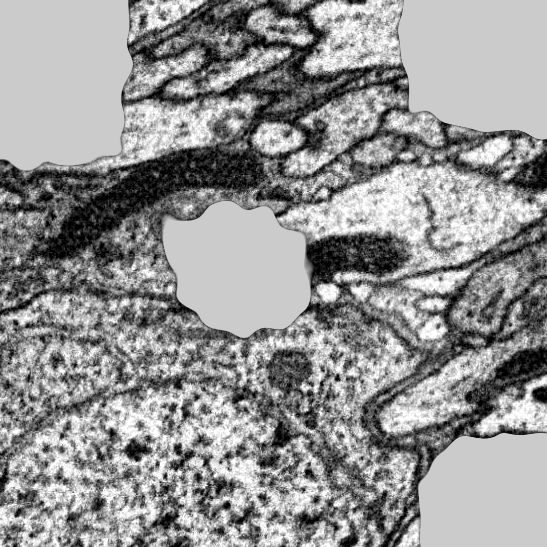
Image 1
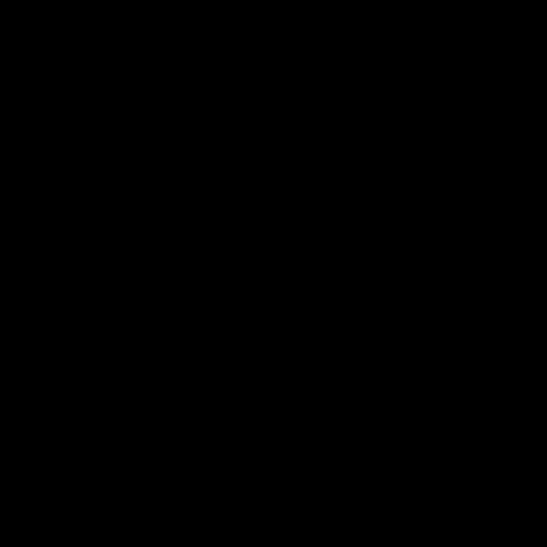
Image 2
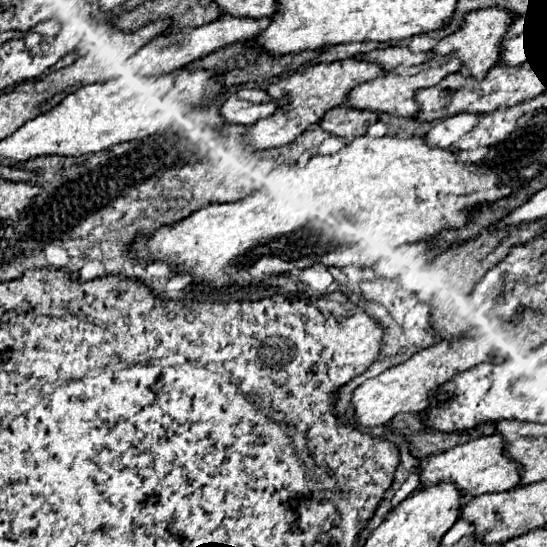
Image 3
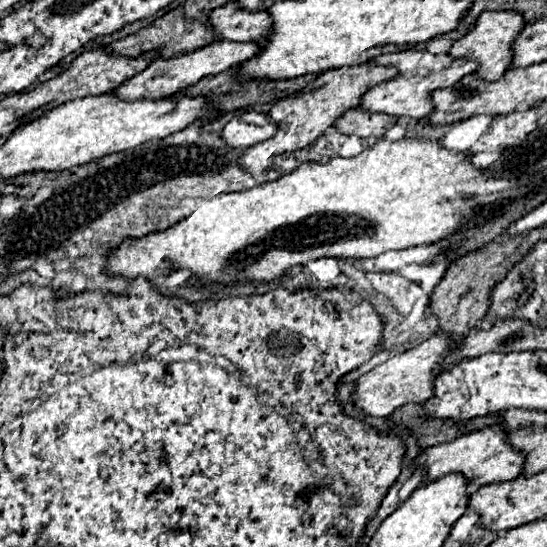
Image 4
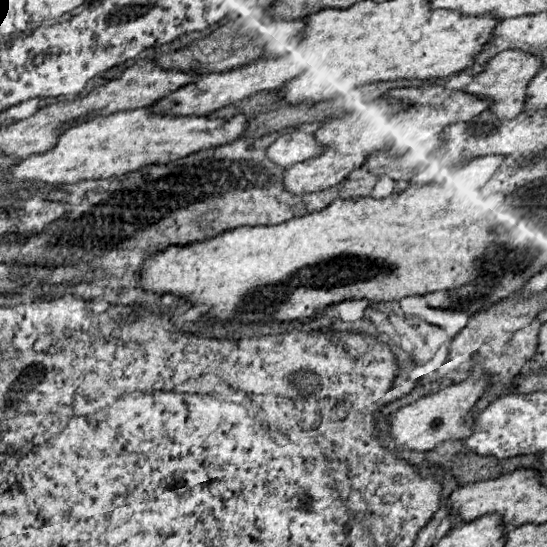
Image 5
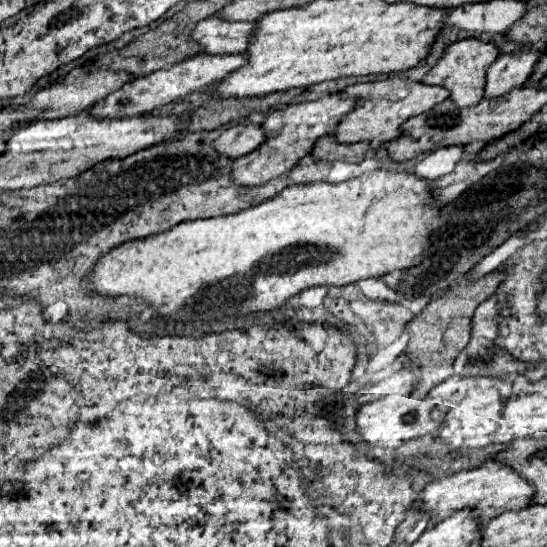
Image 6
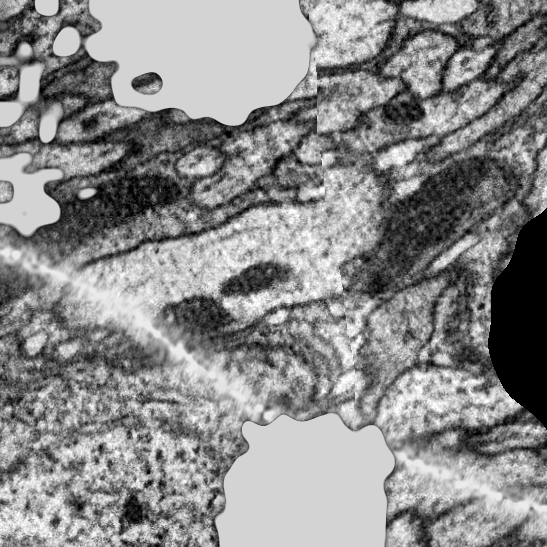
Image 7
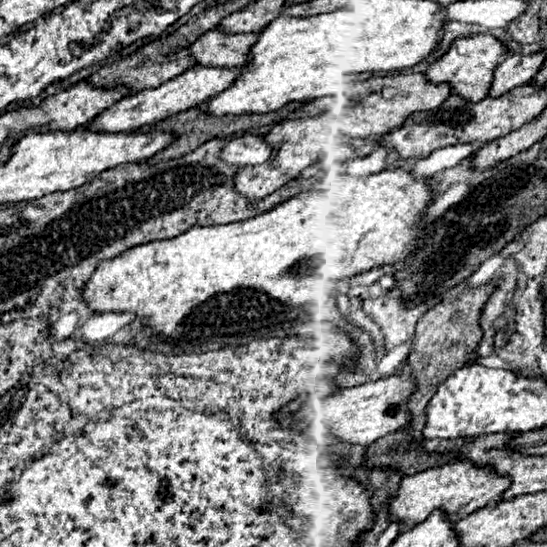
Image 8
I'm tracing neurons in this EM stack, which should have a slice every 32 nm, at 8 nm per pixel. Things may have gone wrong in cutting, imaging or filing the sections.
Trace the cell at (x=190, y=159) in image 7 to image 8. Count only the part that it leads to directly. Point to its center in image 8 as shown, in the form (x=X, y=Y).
(x=248, y=151)

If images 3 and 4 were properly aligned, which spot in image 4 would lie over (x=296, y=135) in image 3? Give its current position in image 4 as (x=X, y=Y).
(x=317, y=138)

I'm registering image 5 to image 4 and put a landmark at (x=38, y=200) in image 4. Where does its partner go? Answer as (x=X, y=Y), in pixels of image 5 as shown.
(x=85, y=207)

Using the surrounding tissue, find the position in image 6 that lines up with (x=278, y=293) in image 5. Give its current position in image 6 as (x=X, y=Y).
(x=239, y=284)

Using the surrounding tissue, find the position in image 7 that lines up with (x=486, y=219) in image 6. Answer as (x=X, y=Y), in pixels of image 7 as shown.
(x=450, y=210)

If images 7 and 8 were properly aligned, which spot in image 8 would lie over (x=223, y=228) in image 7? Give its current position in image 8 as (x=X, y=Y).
(x=273, y=216)

